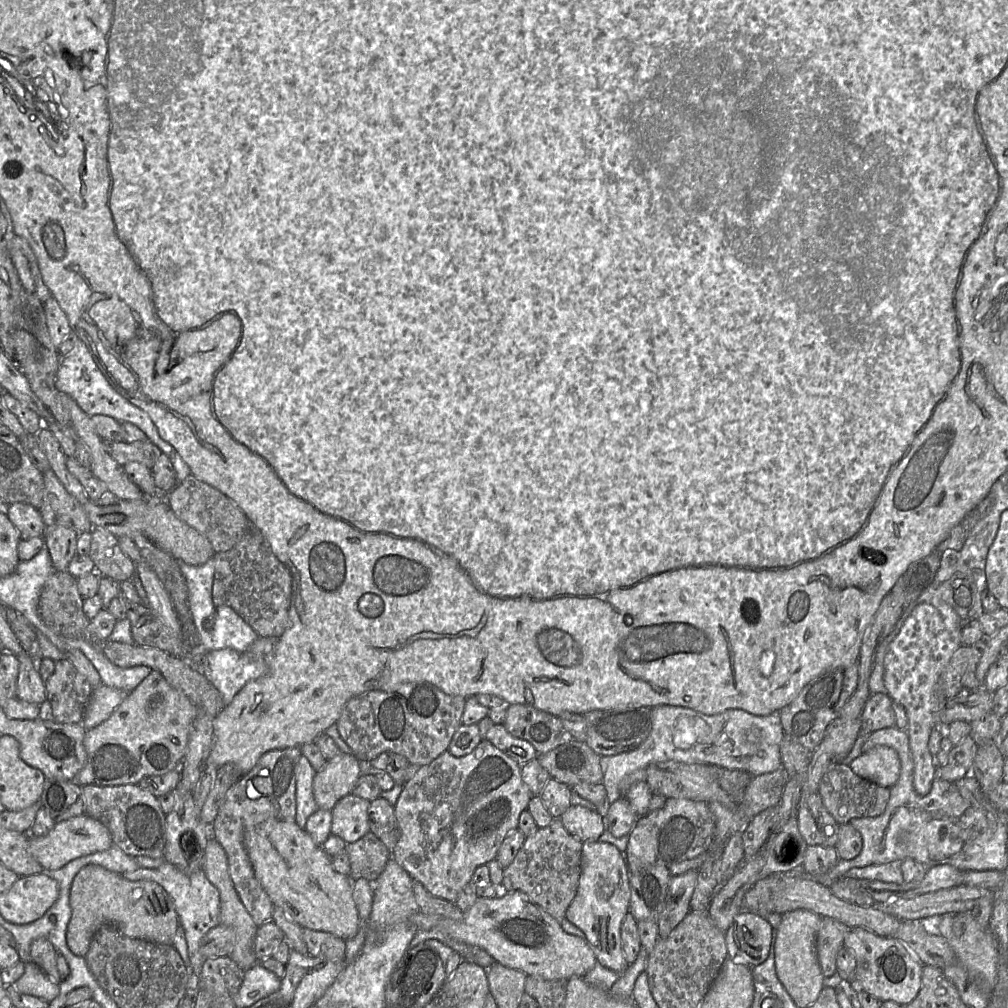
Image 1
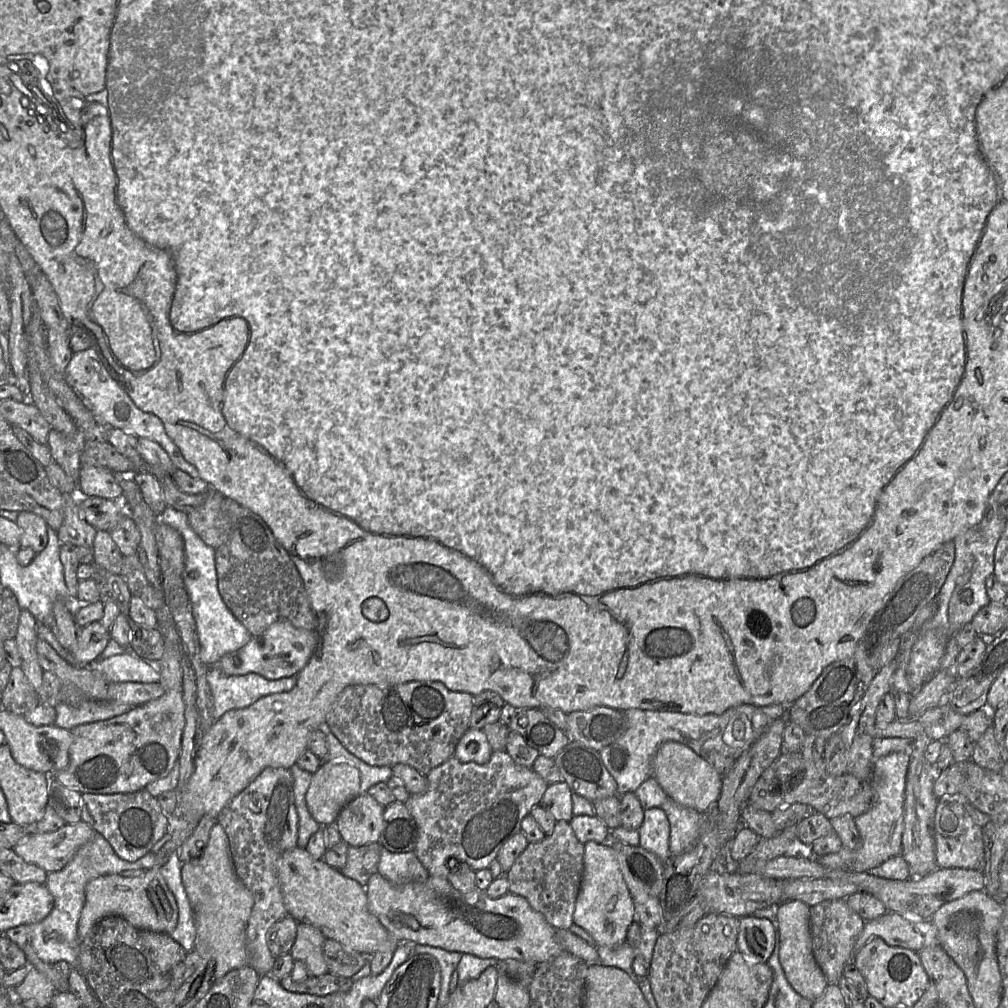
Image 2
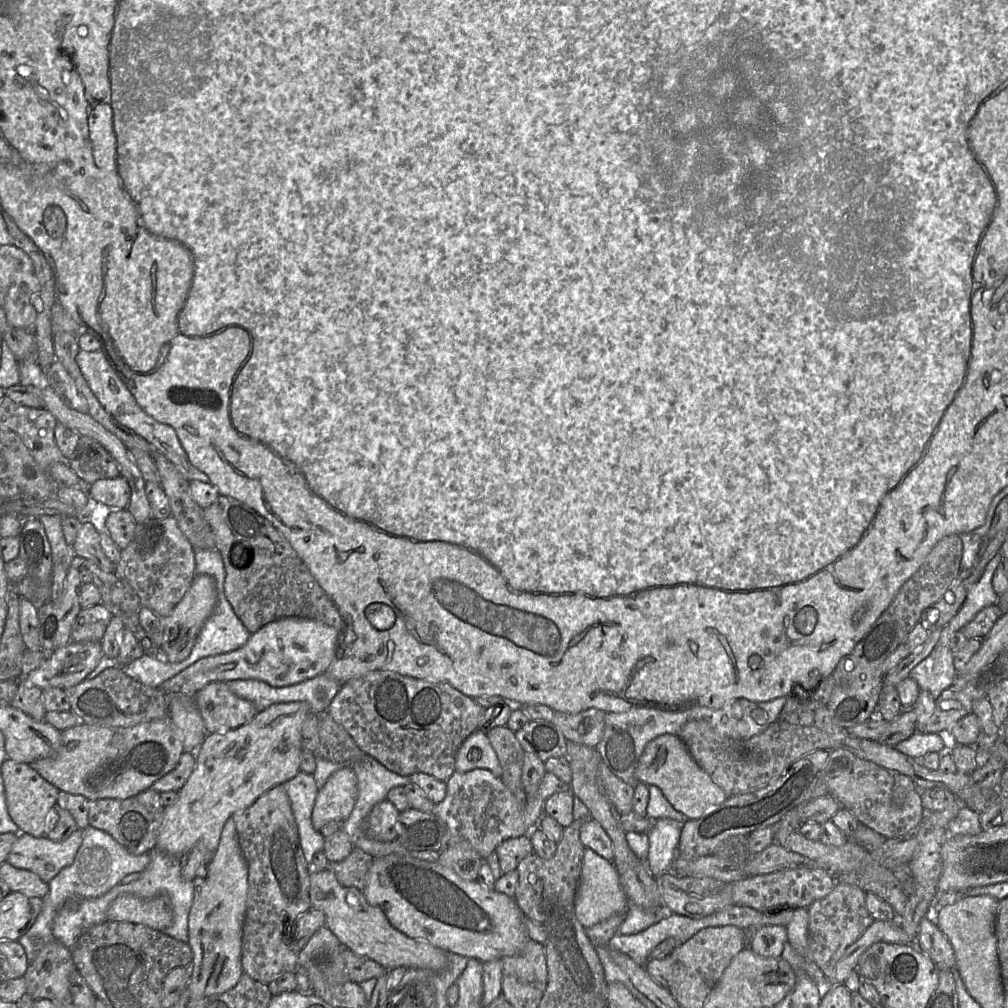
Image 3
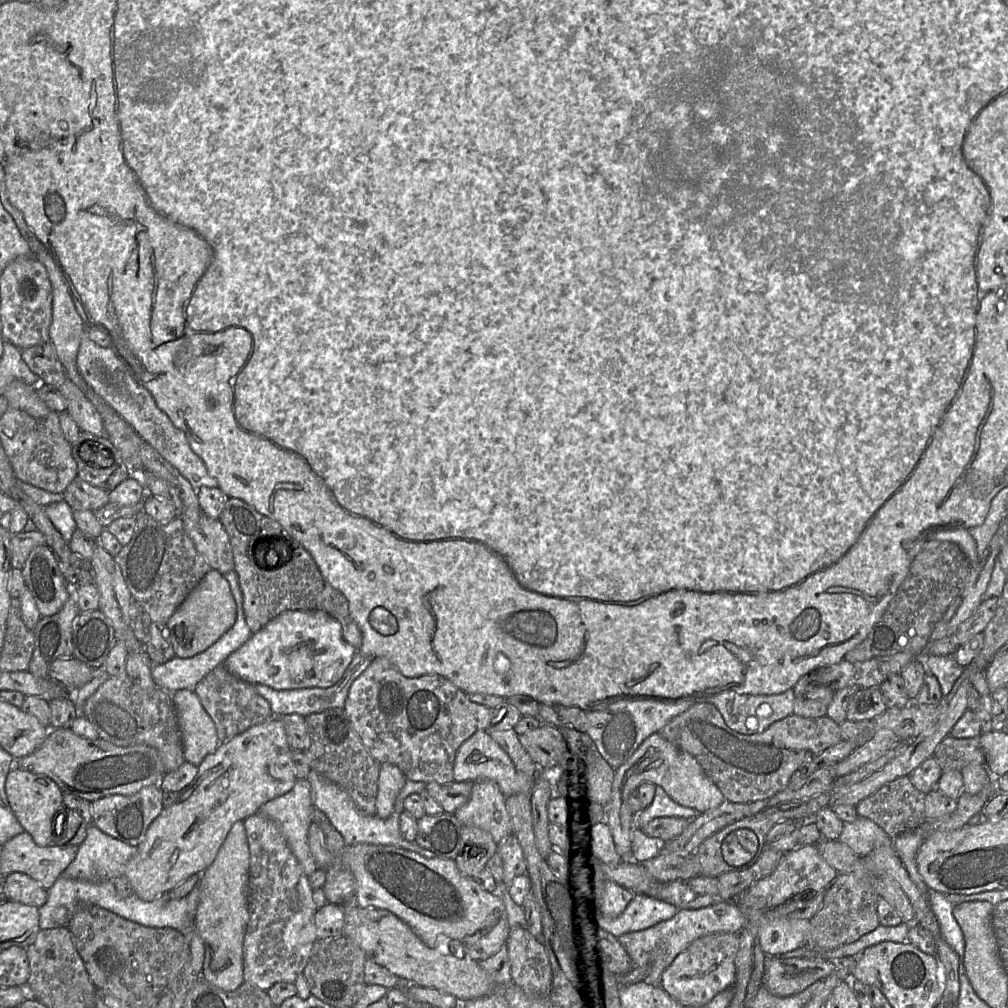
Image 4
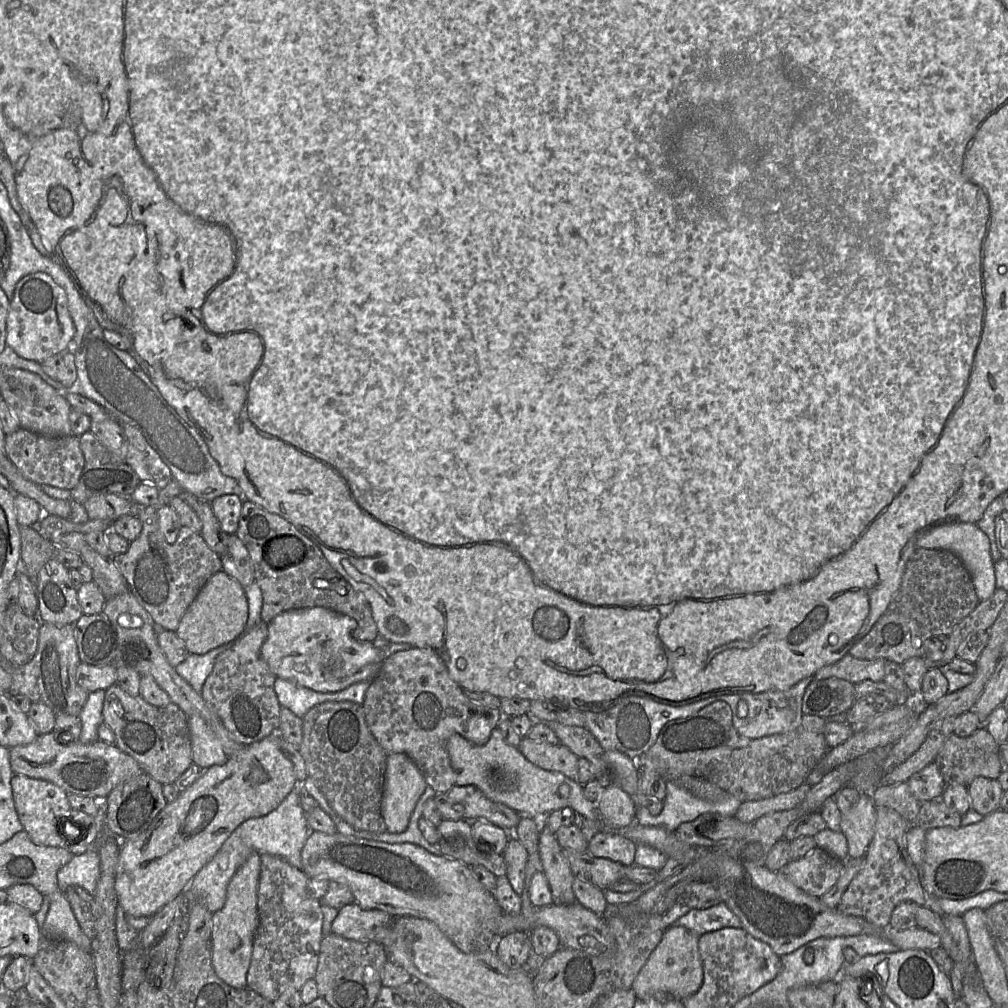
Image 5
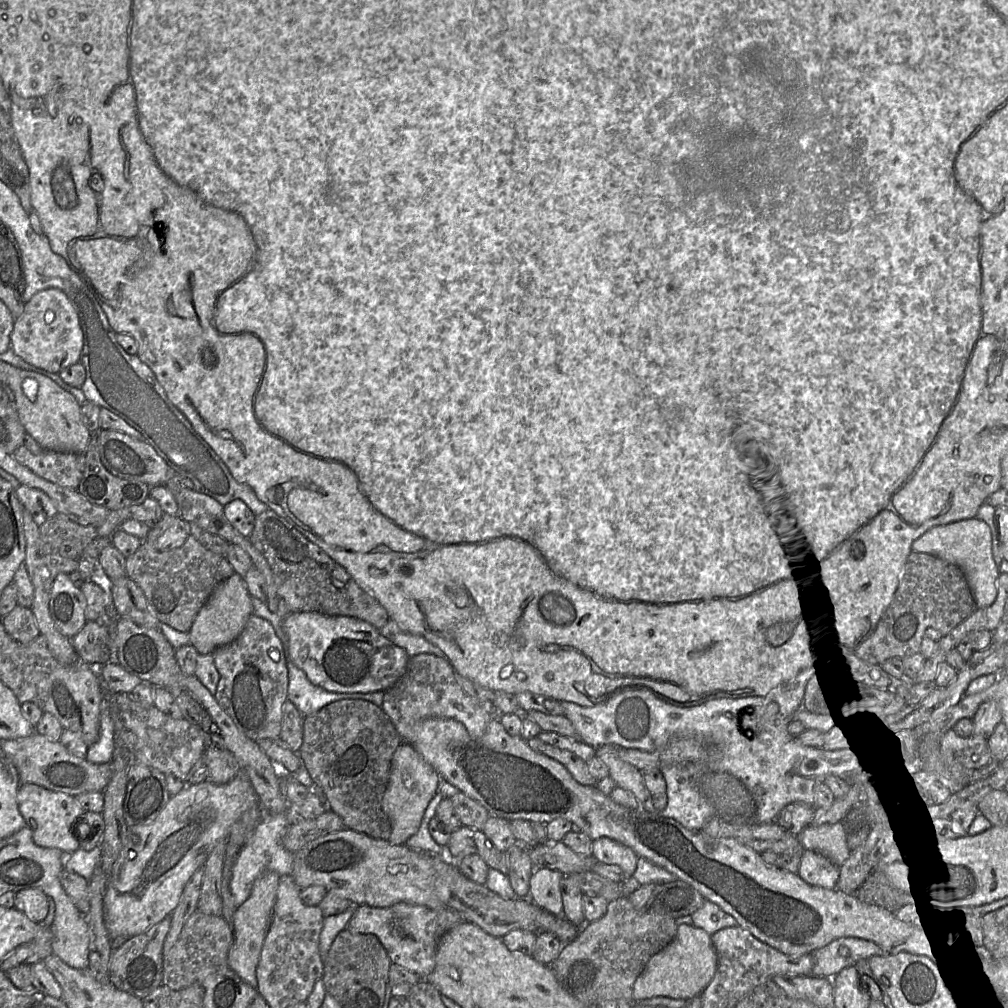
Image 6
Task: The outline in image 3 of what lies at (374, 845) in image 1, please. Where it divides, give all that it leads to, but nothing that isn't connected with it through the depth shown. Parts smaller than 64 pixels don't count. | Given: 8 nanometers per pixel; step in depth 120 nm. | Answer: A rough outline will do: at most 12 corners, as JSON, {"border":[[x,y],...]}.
{"border":[[354,847],[329,863],[341,885],[363,890],[372,855]]}

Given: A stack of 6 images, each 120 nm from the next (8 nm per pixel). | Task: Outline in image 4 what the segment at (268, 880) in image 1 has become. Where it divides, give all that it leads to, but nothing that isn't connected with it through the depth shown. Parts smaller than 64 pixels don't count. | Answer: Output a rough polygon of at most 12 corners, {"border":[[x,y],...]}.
{"border":[[341,905],[343,936],[410,984],[459,1002],[495,991],[477,961],[395,914]]}

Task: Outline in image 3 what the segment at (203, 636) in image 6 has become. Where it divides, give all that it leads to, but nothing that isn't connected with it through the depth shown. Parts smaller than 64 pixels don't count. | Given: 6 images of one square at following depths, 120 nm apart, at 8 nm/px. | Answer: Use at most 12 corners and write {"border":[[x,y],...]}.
{"border":[[195,577],[162,618],[162,658],[189,657],[217,601],[215,579]]}

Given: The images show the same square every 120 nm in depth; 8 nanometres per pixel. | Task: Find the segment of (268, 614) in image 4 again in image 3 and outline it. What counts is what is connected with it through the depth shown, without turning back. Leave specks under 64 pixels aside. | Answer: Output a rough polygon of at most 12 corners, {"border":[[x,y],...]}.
{"border":[[223,495],[204,509],[225,596],[251,634],[286,617],[344,631],[270,521]]}

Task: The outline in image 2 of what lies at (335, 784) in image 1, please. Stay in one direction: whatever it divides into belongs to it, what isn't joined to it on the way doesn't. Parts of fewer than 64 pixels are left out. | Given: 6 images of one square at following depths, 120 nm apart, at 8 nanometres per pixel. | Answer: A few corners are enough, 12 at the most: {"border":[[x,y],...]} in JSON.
{"border":[[323,761],[306,793],[321,826],[360,794],[360,771]]}

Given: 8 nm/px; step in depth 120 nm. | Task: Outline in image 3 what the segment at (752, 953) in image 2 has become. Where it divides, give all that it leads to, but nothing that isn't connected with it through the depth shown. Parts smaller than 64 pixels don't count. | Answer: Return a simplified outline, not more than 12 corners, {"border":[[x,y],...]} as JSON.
{"border":[[767,925],[754,932],[748,947],[760,956],[781,956],[785,926]]}

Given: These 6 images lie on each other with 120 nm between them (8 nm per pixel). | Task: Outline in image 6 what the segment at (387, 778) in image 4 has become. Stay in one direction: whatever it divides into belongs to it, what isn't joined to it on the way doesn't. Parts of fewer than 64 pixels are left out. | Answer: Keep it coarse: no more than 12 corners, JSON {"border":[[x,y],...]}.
{"border":[[409,743],[394,752],[382,809],[389,842],[419,830],[441,778]]}

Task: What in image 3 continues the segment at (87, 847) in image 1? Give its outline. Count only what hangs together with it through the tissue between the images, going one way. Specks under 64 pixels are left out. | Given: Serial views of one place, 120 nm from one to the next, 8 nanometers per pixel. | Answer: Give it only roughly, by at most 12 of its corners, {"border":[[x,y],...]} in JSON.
{"border":[[83,829],[56,842],[19,833],[6,862],[48,883],[70,866]]}

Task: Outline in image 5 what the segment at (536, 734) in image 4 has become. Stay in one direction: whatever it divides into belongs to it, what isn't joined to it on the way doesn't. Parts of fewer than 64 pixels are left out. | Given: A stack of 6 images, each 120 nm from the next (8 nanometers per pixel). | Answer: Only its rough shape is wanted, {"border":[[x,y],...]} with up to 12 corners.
{"border":[[523,737],[518,748],[536,766],[578,782],[578,757],[561,743]]}

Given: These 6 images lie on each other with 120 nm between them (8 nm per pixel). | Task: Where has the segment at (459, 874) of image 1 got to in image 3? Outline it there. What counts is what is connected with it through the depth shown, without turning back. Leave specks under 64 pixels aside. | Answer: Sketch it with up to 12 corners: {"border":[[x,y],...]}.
{"border":[[486,769],[455,771],[432,814],[449,844],[486,860],[529,835],[551,795],[549,772],[524,803]]}

